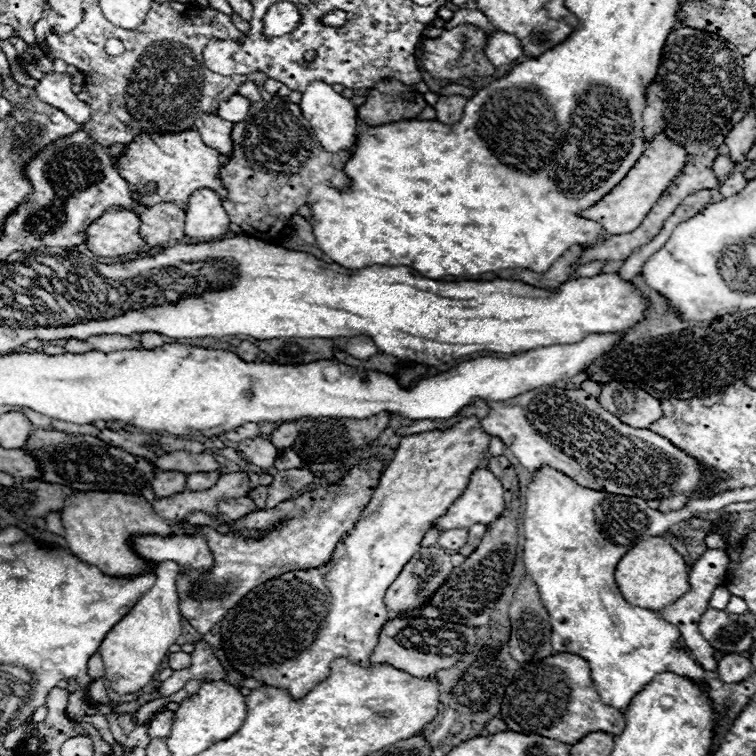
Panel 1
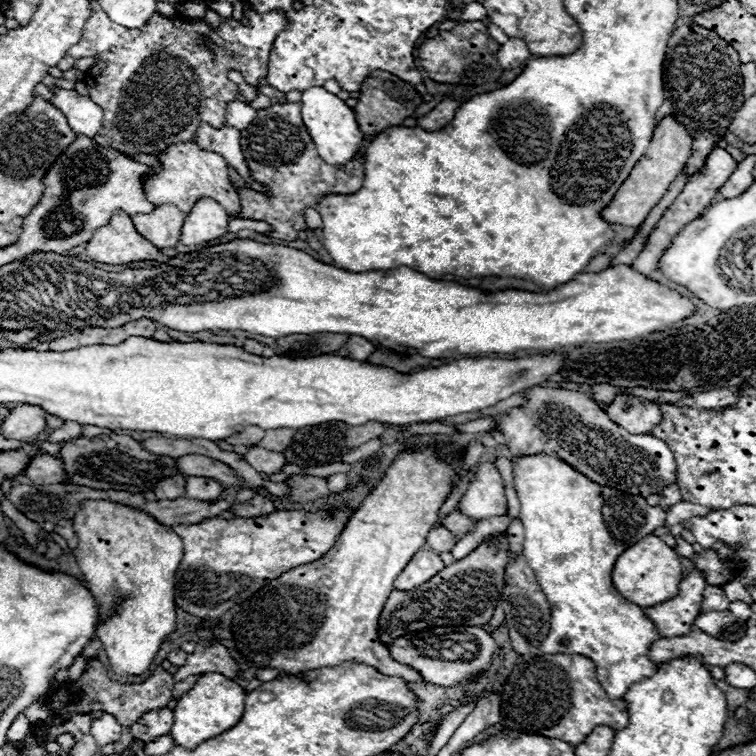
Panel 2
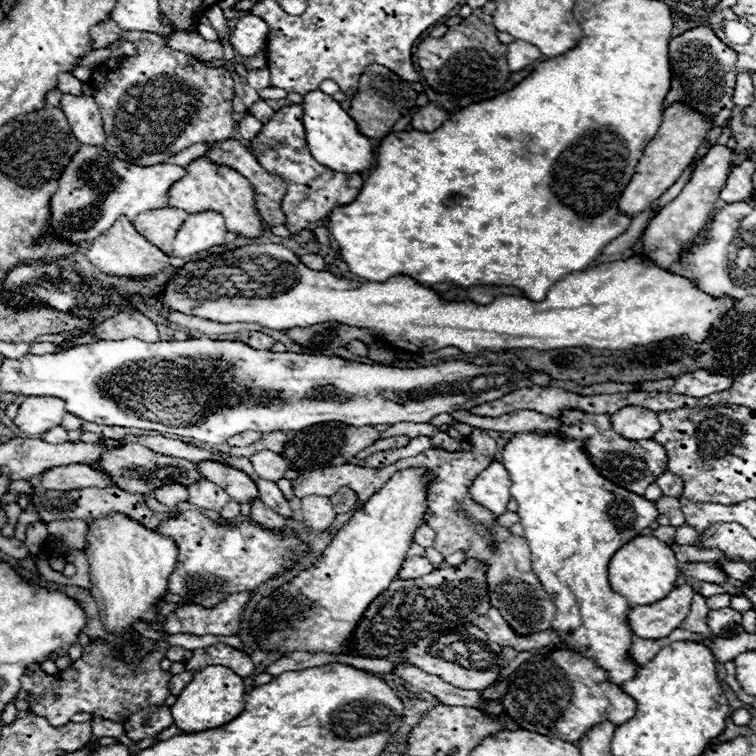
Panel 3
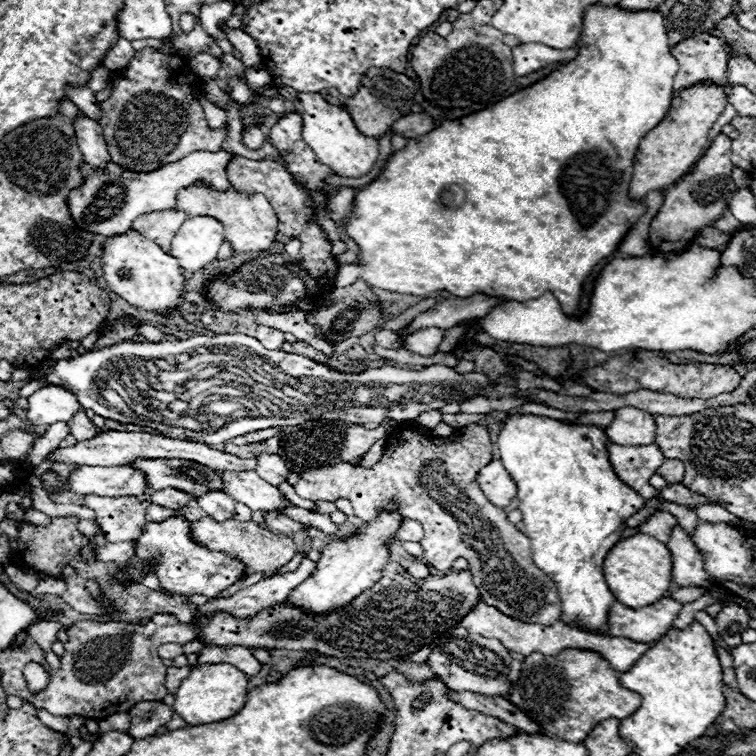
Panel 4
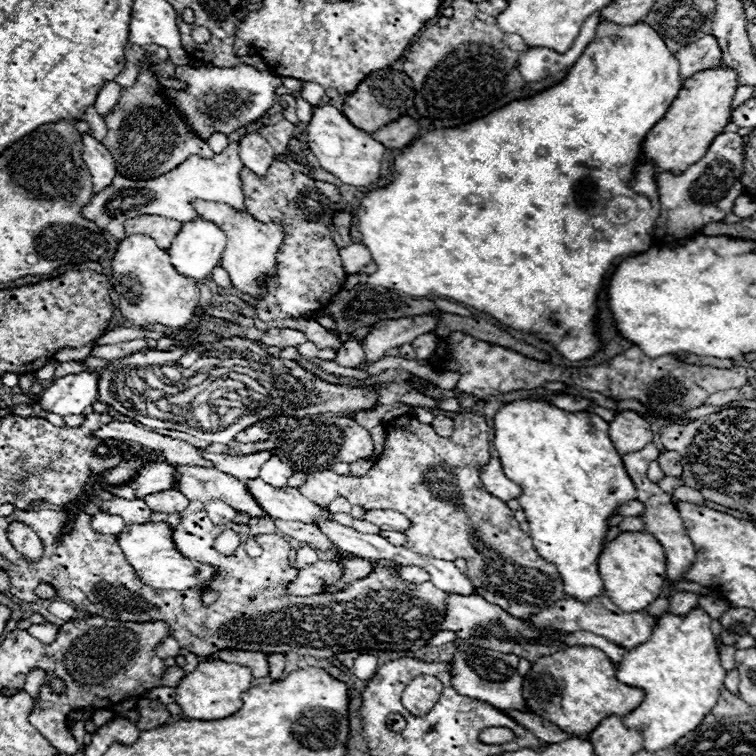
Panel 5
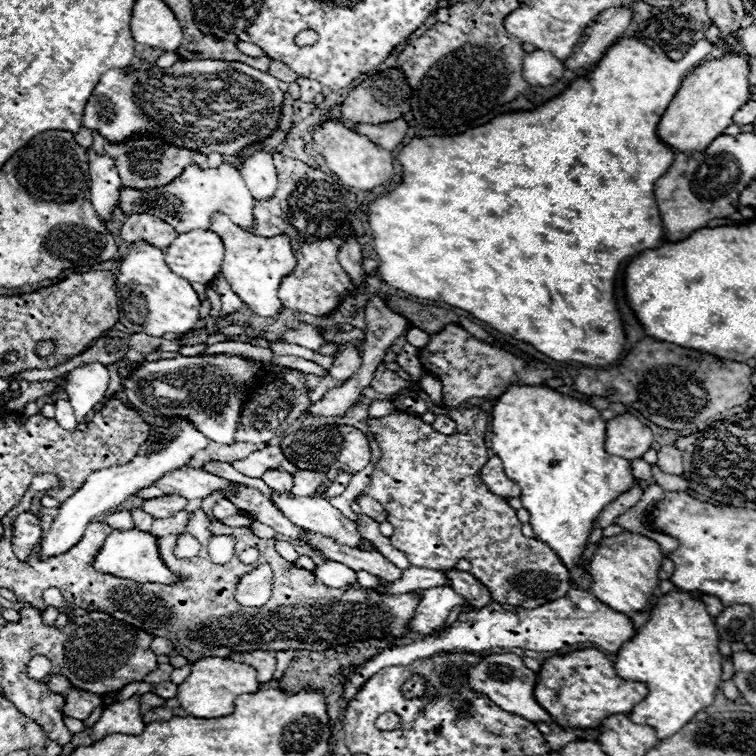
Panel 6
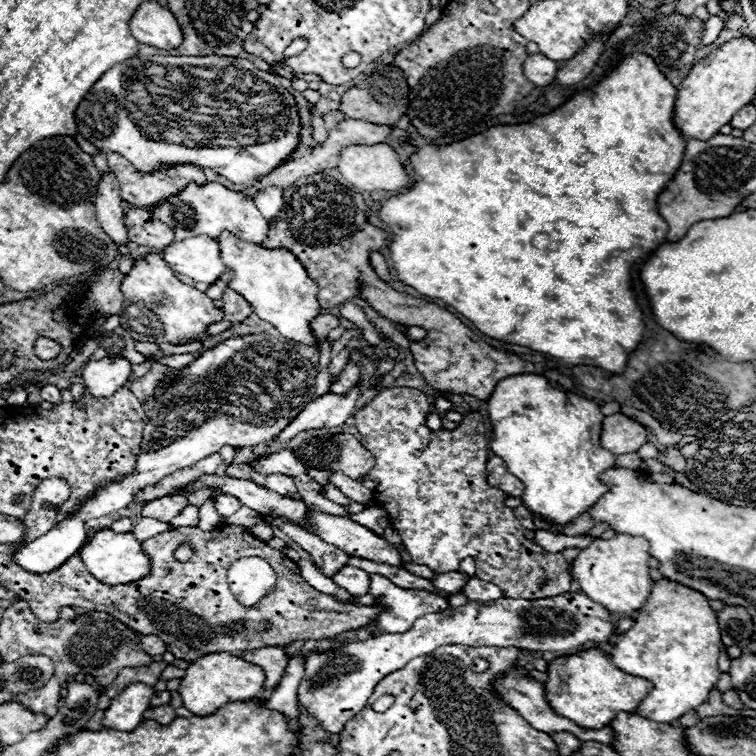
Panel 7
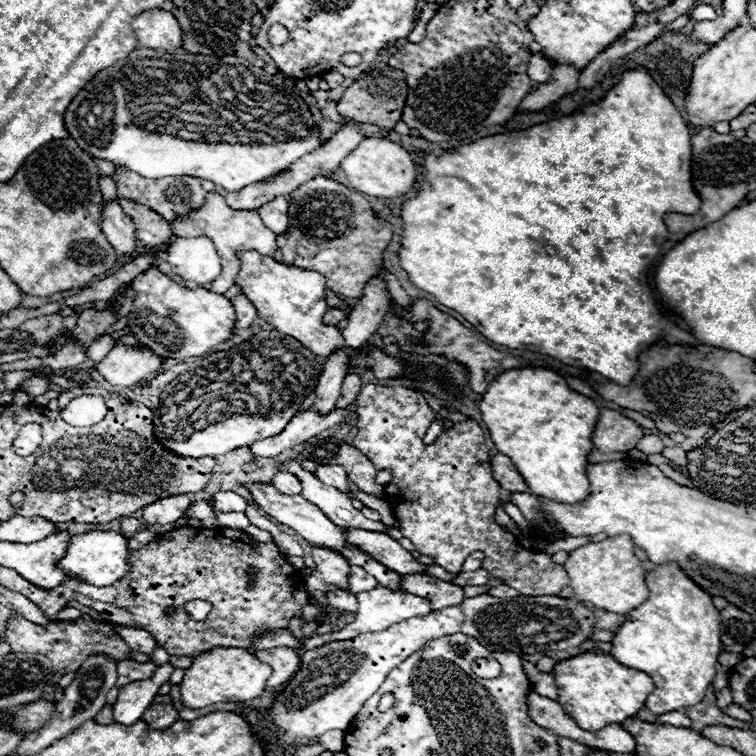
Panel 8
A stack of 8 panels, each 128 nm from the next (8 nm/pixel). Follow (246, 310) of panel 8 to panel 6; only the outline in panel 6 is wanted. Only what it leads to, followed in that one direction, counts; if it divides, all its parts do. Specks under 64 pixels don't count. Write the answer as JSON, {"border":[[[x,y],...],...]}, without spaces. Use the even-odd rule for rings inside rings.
{"border":[[[222,274],[220,276],[216,276],[216,280],[210,284],[216,292],[218,292],[218,296],[220,296],[220,302],[222,302],[222,310],[220,310],[220,316],[218,316],[218,320],[220,318],[224,318],[224,316],[228,316],[228,314],[234,314],[234,312],[238,312],[242,306],[244,306],[244,302],[232,292],[232,288],[230,288],[230,284],[222,278]],[[200,328],[200,330],[188,330],[188,332],[180,334],[180,336],[176,336],[176,340],[178,340],[182,346],[202,344],[202,342],[206,342],[206,338],[208,338],[208,332],[206,332],[204,328]]]}

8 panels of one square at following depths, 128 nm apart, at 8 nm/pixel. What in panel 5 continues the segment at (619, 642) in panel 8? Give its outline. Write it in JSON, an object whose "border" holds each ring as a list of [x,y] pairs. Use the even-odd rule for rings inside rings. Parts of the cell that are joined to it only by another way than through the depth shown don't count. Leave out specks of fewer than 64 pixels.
{"border":[[[692,608],[686,616],[662,614],[652,636],[640,644],[640,648],[632,648],[616,666],[620,682],[644,688],[646,692],[640,708],[622,718],[626,726],[642,730],[644,750],[654,752],[674,744],[686,732],[692,732],[716,706],[726,670],[720,664],[718,644],[710,630],[710,622],[712,618],[708,618],[702,608]]]}

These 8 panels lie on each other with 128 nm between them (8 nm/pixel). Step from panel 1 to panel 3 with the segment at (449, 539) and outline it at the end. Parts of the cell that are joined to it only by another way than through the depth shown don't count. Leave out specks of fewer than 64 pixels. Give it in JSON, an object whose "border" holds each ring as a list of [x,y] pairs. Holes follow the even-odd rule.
{"border":[[[422,524],[416,532],[414,532],[414,542],[418,544],[418,546],[422,546],[422,548],[428,548],[428,546],[432,546],[432,542],[434,542],[434,530],[430,528],[430,526],[426,526],[426,524]]]}

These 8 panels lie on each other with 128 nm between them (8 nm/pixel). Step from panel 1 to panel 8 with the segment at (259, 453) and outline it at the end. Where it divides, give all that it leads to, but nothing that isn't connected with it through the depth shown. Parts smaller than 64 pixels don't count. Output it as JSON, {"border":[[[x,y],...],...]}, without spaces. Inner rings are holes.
{"border":[[[278,472],[278,474],[274,476],[272,484],[274,484],[274,488],[280,490],[282,494],[300,494],[300,492],[302,492],[300,480],[298,480],[294,474],[290,474],[290,472]]]}

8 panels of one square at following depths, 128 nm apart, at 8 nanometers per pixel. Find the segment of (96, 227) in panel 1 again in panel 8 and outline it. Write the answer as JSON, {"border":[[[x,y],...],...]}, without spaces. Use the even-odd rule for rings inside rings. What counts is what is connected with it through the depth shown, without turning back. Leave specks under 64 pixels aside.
{"border":[[[154,266],[142,272],[132,280],[134,290],[134,314],[142,318],[142,328],[150,330],[132,330],[132,334],[154,350],[158,356],[176,358],[180,362],[188,362],[192,358],[200,358],[212,352],[218,344],[228,342],[234,336],[236,314],[228,298],[216,296],[204,288],[184,288],[178,282],[170,280],[166,274],[158,272]],[[160,314],[160,316],[146,316]]]}

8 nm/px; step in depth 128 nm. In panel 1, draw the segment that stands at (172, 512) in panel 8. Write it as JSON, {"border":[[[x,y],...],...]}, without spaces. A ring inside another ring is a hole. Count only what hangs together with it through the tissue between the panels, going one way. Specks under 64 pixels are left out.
{"border":[[[158,472],[152,478],[152,490],[156,498],[168,498],[186,490],[186,476],[180,472]]]}

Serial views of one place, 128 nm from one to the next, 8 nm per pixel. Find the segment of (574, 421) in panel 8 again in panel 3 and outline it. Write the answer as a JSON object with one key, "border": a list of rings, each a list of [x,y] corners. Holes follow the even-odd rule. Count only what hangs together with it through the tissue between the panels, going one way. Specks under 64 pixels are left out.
{"border":[[[516,410],[510,414],[502,414],[498,418],[476,416],[470,412],[452,412],[450,416],[472,428],[520,432],[506,442],[502,450],[502,464],[508,470],[512,480],[510,494],[518,502],[518,516],[524,526],[524,538],[532,552],[534,574],[540,576],[542,586],[546,588],[548,594],[552,594],[552,600],[556,604],[556,616],[552,620],[552,628],[560,630],[560,636],[574,646],[572,648],[574,652],[596,660],[608,672],[608,678],[614,684],[618,686],[624,684],[636,674],[636,666],[632,664],[632,660],[628,660],[628,646],[632,644],[632,632],[628,630],[626,614],[630,610],[630,604],[628,600],[624,600],[624,596],[616,594],[610,588],[608,562],[622,544],[640,536],[640,532],[658,518],[658,510],[654,502],[642,496],[636,496],[628,492],[626,488],[612,484],[610,480],[604,480],[604,476],[596,472],[590,456],[584,452],[584,444],[586,444],[584,440],[564,440],[558,434],[540,432],[540,430],[558,430],[560,428],[558,418],[552,418],[534,410]]]}

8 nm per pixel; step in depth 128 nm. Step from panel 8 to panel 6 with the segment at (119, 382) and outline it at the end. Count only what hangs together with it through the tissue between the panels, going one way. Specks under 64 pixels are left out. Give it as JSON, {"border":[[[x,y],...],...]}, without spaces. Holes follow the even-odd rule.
{"border":[[[100,362],[86,364],[70,372],[64,388],[68,392],[68,402],[72,404],[78,422],[86,420],[86,414],[96,404],[102,402],[102,398],[106,396],[108,384],[110,384],[108,366]]]}

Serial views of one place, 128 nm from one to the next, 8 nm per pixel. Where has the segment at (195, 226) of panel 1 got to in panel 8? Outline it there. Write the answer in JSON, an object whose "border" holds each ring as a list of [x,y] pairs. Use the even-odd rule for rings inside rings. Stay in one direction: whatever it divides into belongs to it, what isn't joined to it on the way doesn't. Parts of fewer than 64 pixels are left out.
{"border":[[[178,238],[164,252],[164,260],[172,266],[172,272],[184,280],[196,284],[208,284],[222,272],[220,256],[210,238]]]}

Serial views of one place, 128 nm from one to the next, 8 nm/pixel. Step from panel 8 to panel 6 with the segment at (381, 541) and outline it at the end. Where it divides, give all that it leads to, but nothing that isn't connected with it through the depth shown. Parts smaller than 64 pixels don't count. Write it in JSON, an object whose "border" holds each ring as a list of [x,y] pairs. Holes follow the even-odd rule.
{"border":[[[272,494],[274,504],[282,510],[284,516],[288,516],[296,526],[304,530],[318,532],[322,536],[332,538],[340,546],[358,548],[362,544],[362,534],[358,532],[356,522],[348,520],[344,514],[340,514],[338,508],[334,508],[324,498],[302,498],[286,494]]]}

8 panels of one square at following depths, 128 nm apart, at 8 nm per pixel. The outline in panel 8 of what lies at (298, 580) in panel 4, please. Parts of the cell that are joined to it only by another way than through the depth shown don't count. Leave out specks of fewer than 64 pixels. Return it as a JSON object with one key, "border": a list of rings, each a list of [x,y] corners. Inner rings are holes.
{"border":[[[356,566],[350,568],[350,590],[352,590],[354,594],[358,594],[358,592],[368,592],[368,590],[372,590],[372,588],[376,588],[376,586],[378,586],[376,578],[370,576],[368,572],[364,572],[364,568],[356,568]]]}

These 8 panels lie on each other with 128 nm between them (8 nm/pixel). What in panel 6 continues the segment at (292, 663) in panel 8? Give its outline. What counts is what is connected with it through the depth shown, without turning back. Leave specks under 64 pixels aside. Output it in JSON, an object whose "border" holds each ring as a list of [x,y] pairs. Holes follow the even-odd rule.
{"border":[[[236,652],[230,656],[230,660],[254,666],[258,672],[258,682],[262,684],[274,680],[274,670],[276,670],[274,652]]]}

